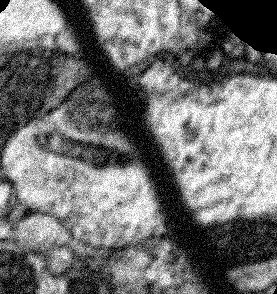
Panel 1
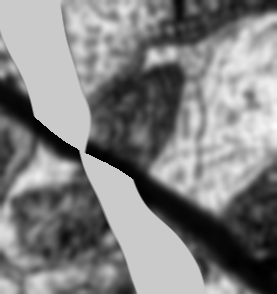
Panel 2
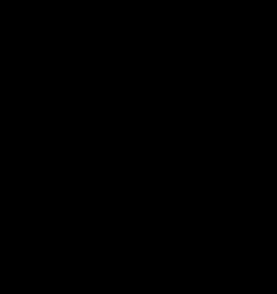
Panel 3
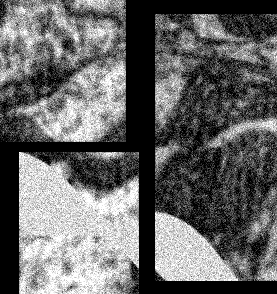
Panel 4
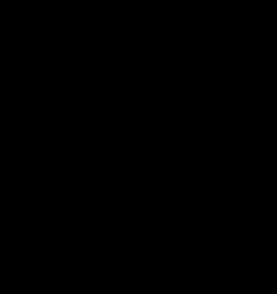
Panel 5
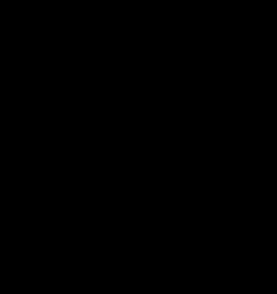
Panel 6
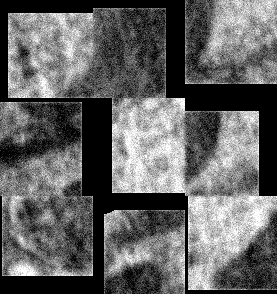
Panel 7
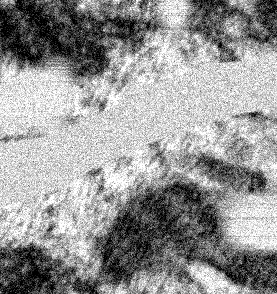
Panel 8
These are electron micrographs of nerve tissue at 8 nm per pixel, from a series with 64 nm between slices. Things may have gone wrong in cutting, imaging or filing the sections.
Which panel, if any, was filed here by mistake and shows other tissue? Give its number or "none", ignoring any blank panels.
none

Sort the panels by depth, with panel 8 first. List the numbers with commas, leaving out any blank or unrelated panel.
8, 1, 2, 7, 4

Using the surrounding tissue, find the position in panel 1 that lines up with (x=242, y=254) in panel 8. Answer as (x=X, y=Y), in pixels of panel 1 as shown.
(x=52, y=78)

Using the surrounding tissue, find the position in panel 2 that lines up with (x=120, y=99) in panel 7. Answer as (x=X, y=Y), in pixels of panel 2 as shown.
(x=234, y=17)

